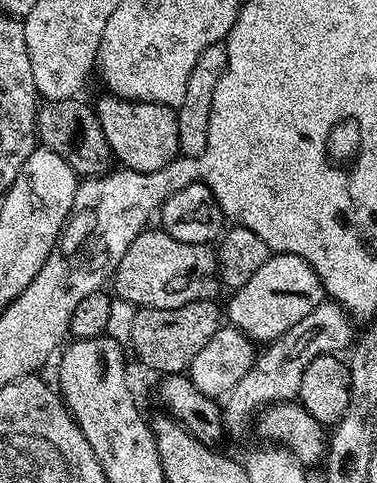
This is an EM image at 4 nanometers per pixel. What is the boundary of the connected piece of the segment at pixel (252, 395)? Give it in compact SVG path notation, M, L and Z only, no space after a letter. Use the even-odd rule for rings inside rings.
M318 314L312 320L312 323L314 322L313 332L310 333L309 340L305 343L305 348L297 355L298 364L285 363L282 367L277 367L277 355L275 352L265 351L262 355L260 352L260 355L253 362L253 367L236 385L235 396L237 395L237 399L229 397L224 400L224 426L230 432L243 430L245 427L244 415L249 414L253 407L259 406L260 403L263 403L262 405L272 405L278 401L294 400L299 393L297 382L301 378L302 365L310 363L317 355L341 353L341 350L344 349L345 351L350 346L355 331L353 333L353 327L349 324L348 317L345 315L320 315Z

